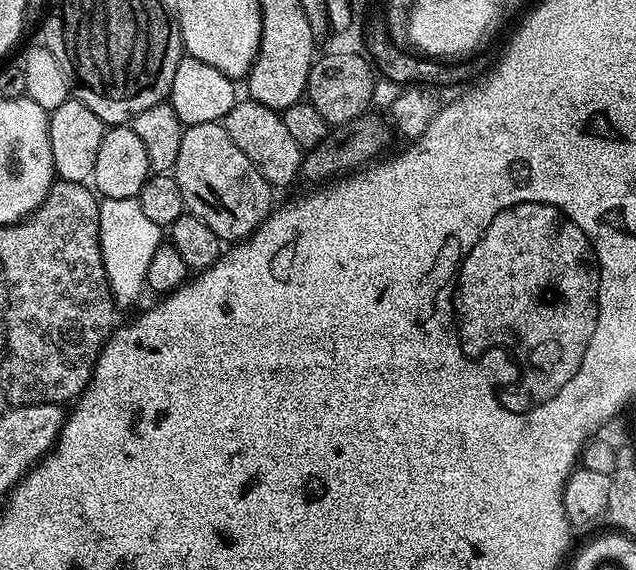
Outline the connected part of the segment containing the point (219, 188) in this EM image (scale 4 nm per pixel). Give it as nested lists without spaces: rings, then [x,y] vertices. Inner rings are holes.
[[[219,121],[198,123],[185,128],[182,147],[178,147],[174,176],[182,191],[185,210],[202,219],[202,223],[206,223],[206,227],[210,227],[210,231],[214,231],[214,235],[218,235],[224,243],[243,242],[250,234],[256,232],[256,228],[265,221],[274,208],[273,186],[258,172],[254,163],[250,163],[250,159],[242,155],[242,150],[234,144],[234,139],[230,139],[230,135],[226,135],[223,124]]]

